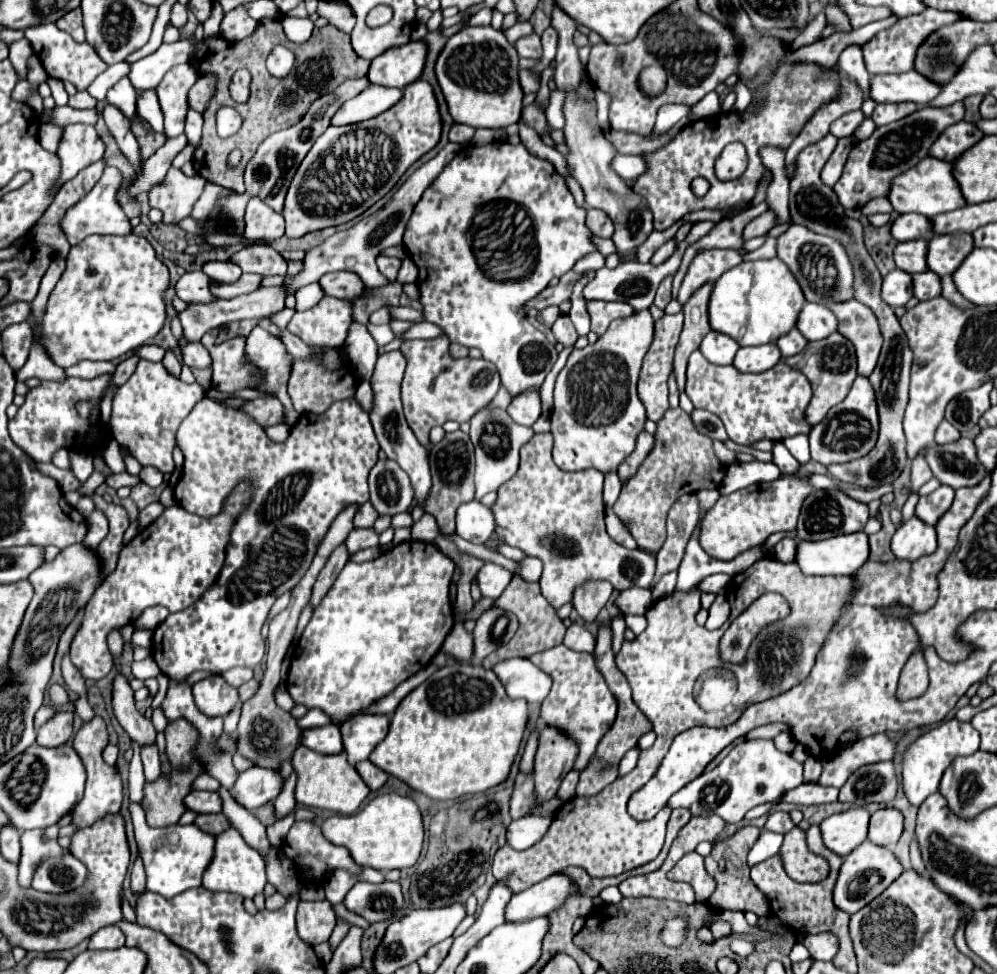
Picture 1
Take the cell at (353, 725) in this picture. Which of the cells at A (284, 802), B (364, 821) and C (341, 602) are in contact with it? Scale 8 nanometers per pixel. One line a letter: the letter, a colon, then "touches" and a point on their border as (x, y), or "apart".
A: apart
B: apart
C: touches (352, 716)

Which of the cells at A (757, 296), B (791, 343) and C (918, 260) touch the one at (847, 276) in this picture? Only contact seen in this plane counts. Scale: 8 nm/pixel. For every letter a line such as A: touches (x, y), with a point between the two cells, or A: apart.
A: touches (793, 277)
B: apart
C: apart

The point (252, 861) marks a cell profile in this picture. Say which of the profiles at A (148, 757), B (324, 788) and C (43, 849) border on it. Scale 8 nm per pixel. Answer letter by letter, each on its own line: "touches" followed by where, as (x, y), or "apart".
A: apart
B: apart
C: apart

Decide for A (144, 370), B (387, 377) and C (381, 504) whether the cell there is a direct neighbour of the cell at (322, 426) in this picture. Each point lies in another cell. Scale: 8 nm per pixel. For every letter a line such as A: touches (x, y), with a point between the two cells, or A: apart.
A: touches (184, 419)
B: touches (371, 423)
C: touches (367, 480)

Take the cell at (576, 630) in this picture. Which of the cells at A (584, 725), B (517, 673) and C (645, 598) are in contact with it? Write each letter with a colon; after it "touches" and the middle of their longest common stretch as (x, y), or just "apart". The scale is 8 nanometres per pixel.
A: touches (577, 651)
B: apart
C: apart

